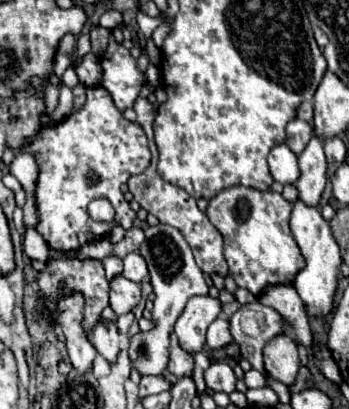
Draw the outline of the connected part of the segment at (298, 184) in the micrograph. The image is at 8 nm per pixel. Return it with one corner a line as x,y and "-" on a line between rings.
312,137
306,149
298,155
300,177
294,181
294,187
300,193
300,201
308,207
318,207
322,191
326,187
328,163
324,157
324,143
320,137

